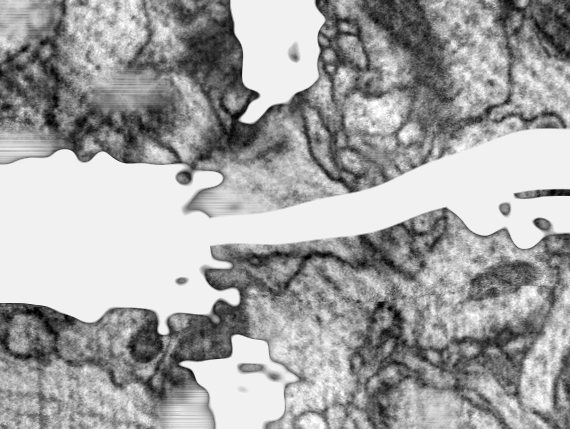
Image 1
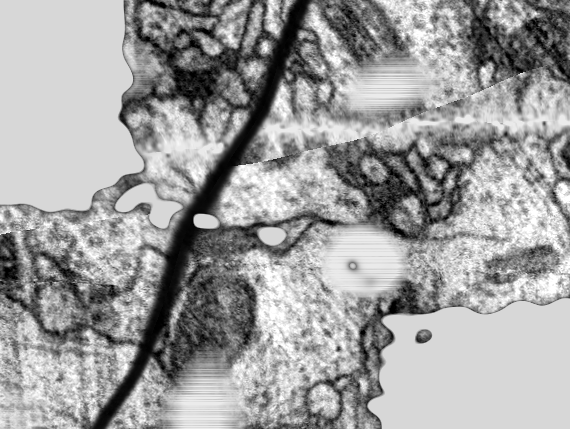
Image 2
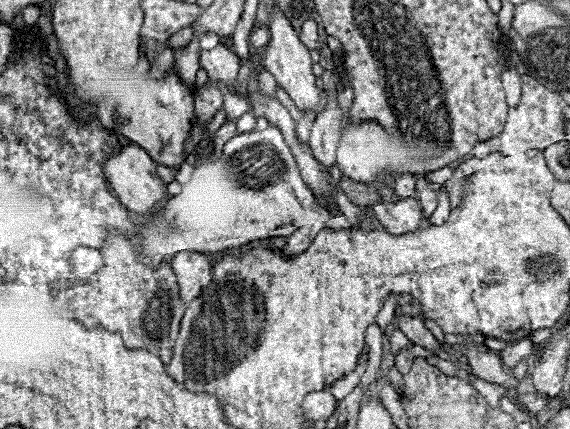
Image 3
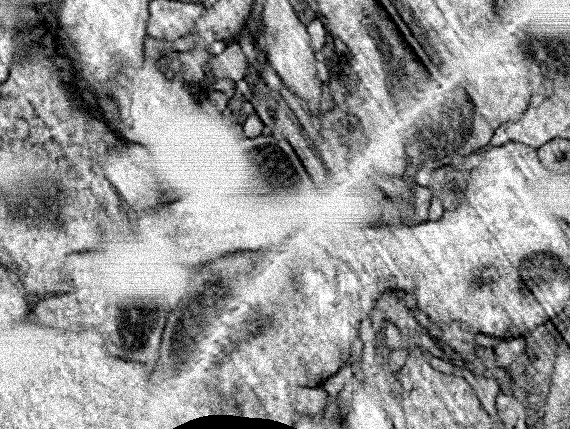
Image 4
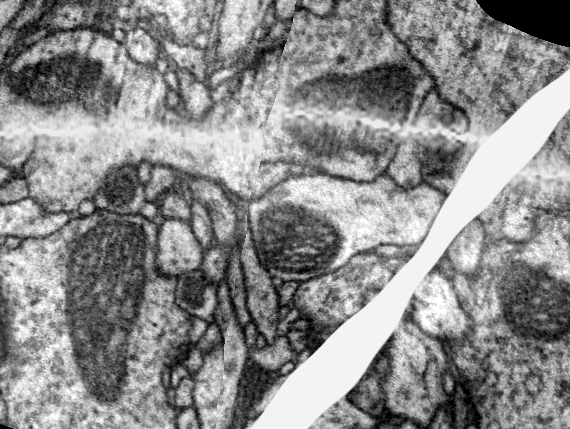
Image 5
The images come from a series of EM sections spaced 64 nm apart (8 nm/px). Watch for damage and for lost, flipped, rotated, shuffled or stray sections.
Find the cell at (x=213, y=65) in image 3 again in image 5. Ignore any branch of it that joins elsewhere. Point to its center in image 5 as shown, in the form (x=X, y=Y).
(x=278, y=353)

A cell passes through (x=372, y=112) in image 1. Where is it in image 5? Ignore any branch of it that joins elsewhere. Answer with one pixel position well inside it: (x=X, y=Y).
(x=179, y=251)

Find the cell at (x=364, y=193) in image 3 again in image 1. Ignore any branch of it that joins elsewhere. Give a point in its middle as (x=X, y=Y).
(x=349, y=160)

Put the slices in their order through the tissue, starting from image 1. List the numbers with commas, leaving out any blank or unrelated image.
1, 2, 3, 4, 5

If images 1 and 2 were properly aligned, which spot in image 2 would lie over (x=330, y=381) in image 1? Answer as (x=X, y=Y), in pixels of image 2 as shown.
(x=340, y=350)

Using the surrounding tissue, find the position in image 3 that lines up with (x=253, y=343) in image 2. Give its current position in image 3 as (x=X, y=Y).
(x=257, y=352)

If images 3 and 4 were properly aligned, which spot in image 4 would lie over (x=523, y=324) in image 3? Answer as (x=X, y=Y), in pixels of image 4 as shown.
(x=516, y=320)

